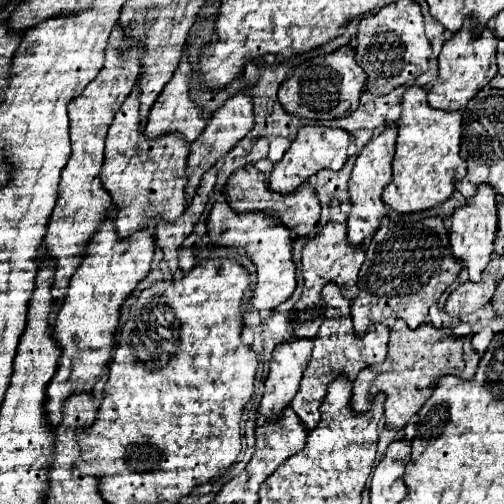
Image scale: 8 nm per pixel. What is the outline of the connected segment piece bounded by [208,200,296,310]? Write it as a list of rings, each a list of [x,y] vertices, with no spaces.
[[[216,202],[208,218],[208,236],[216,246],[244,246],[256,264],[256,288],[252,294],[254,310],[274,310],[286,302],[296,288],[296,266],[292,262],[292,236],[284,224],[264,212],[234,212],[228,202]]]

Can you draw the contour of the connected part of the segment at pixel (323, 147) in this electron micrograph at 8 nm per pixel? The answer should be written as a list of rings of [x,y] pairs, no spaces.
[[[302,126],[290,144],[288,152],[280,162],[274,164],[274,170],[270,174],[270,188],[274,192],[292,192],[300,184],[304,184],[312,174],[316,174],[322,168],[340,170],[344,162],[348,160],[348,144],[350,134],[342,128],[328,128],[328,126]]]

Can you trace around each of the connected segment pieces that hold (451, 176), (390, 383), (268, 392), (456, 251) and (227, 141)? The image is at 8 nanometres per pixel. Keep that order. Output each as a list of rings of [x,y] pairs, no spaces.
[[[410,86],[402,98],[396,156],[392,160],[392,182],[384,188],[382,200],[396,212],[418,212],[450,198],[454,182],[466,172],[466,160],[460,156],[460,136],[462,110],[434,110],[428,104],[428,90],[422,86]]]
[[[402,324],[400,330],[390,332],[386,360],[364,368],[356,376],[352,388],[352,408],[356,412],[366,412],[374,394],[386,392],[386,426],[404,428],[410,422],[412,414],[416,414],[424,406],[440,376],[454,374],[460,378],[470,378],[474,376],[480,358],[482,356],[472,348],[472,334],[458,338],[452,334],[450,328],[420,324],[416,330],[410,330],[406,324]]]
[[[296,338],[282,342],[274,348],[270,360],[270,372],[264,384],[264,396],[260,412],[268,418],[280,416],[280,412],[292,402],[298,392],[300,378],[308,366],[312,352],[312,338]]]
[[[480,184],[480,188],[476,188],[476,196],[472,196],[472,200],[468,200],[464,206],[456,208],[452,214],[450,248],[452,248],[452,254],[466,264],[472,282],[480,280],[480,274],[486,268],[486,264],[490,262],[490,256],[494,252],[494,248],[492,248],[494,234],[496,234],[494,208],[496,208],[496,192],[492,192],[492,188],[488,188],[488,184]]]
[[[236,92],[234,96],[230,96],[208,120],[204,132],[190,144],[190,156],[188,156],[188,184],[186,184],[186,198],[188,202],[192,200],[202,174],[214,166],[228,150],[234,148],[234,144],[238,140],[242,140],[254,126],[254,112],[252,112],[252,96],[244,94],[244,92]]]

